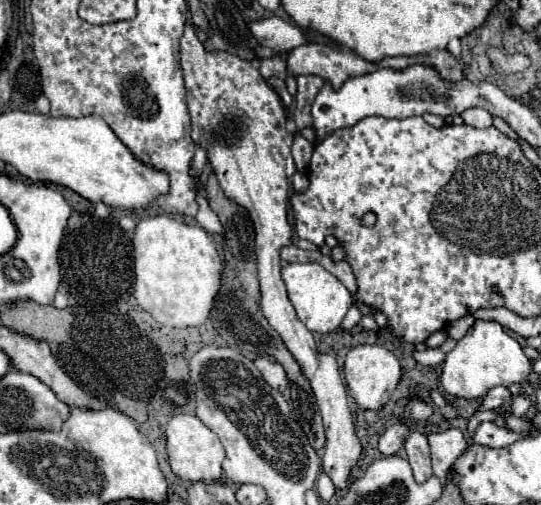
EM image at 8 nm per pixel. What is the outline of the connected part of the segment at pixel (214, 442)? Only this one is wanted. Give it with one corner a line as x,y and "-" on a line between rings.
175,415
165,427
167,435
167,453
169,453
169,463
171,469
177,477
187,479
187,481
217,481
223,475
221,463
225,459
225,449
219,441
219,437
205,427
195,415

